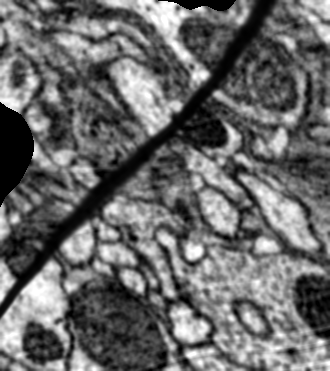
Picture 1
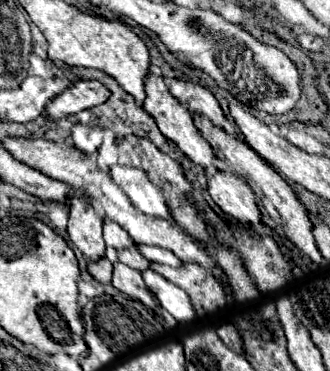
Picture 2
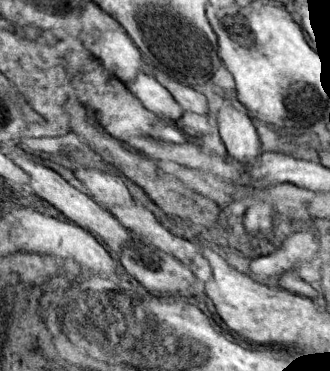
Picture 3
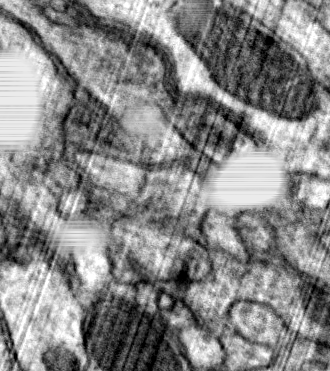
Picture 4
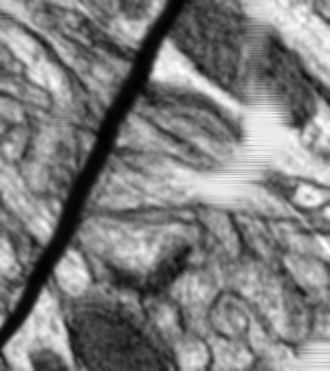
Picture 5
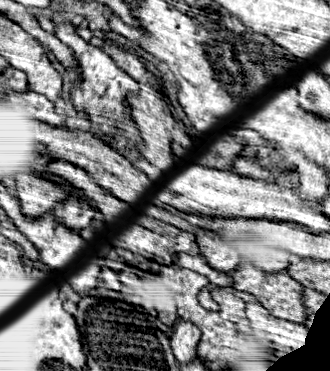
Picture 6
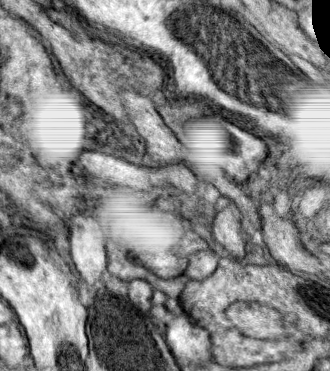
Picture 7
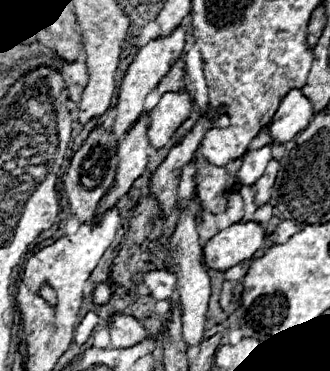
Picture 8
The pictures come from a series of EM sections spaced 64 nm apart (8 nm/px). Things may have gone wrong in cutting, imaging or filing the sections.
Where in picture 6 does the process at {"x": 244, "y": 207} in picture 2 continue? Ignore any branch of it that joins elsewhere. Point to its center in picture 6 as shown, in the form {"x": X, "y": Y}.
{"x": 222, "y": 256}

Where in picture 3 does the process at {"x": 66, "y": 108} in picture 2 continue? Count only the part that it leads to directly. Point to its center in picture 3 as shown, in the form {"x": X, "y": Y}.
{"x": 296, "y": 250}

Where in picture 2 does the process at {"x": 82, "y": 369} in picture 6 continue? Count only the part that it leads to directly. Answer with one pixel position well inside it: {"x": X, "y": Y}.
{"x": 32, "y": 273}

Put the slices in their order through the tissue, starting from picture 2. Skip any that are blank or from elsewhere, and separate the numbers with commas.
2, 3, 8, 1, 7, 4, 5, 6

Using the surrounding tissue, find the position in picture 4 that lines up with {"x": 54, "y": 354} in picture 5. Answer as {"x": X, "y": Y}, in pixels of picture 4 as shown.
{"x": 69, "y": 359}

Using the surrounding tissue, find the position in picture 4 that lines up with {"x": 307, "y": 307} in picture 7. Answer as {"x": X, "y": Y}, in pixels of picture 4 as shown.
{"x": 302, "y": 308}

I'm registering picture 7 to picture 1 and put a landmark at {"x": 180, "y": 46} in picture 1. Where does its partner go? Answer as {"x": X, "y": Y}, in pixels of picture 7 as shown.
{"x": 159, "y": 38}

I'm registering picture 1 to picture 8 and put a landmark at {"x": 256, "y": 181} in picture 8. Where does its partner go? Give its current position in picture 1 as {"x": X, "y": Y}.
{"x": 130, "y": 260}

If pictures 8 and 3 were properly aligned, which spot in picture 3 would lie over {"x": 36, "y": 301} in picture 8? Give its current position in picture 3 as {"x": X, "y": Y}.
{"x": 266, "y": 324}

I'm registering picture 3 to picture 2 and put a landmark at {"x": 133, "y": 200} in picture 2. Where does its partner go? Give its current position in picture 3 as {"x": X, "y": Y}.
{"x": 199, "y": 179}

